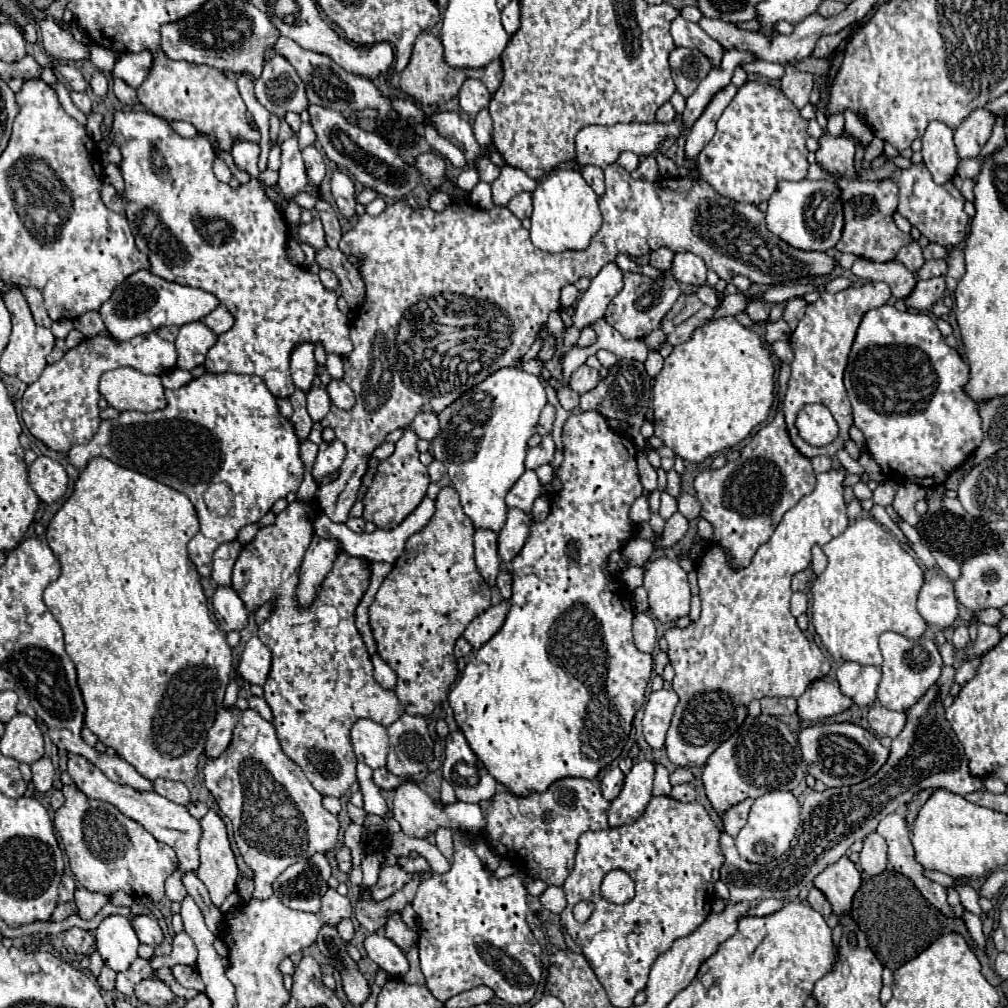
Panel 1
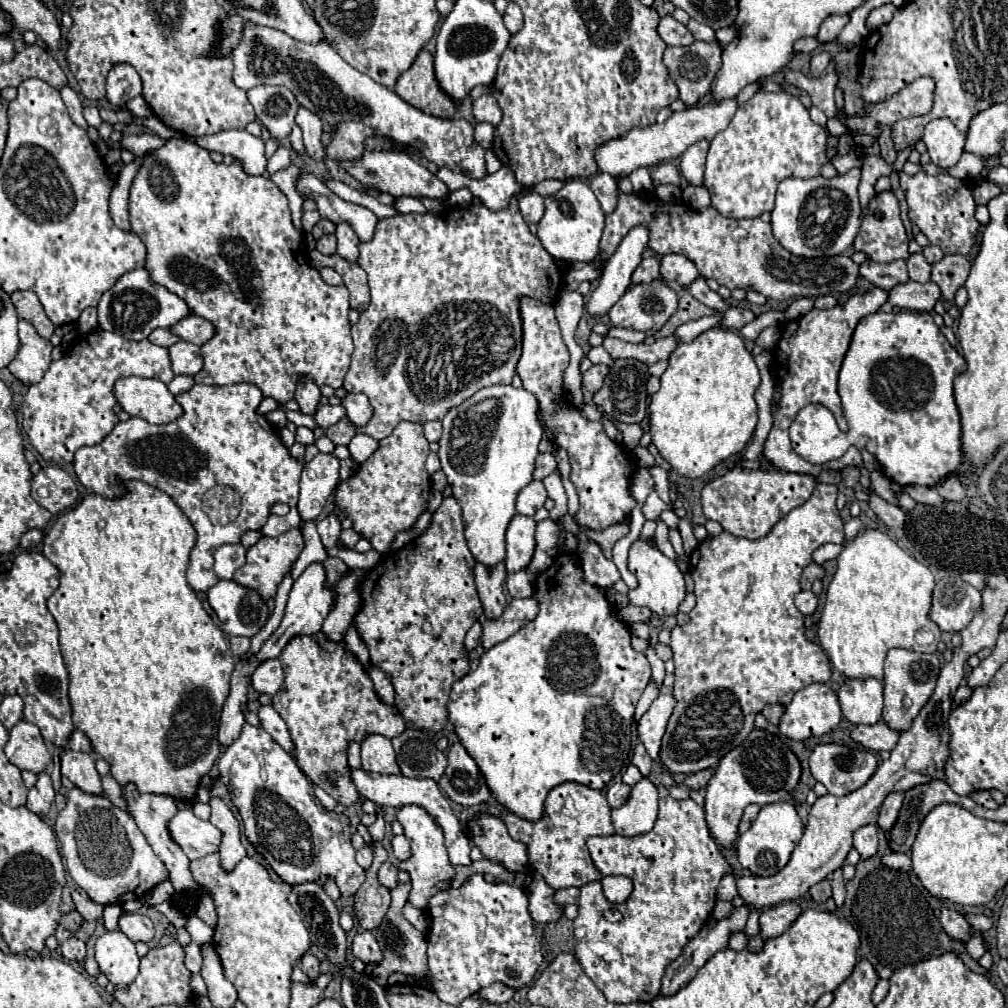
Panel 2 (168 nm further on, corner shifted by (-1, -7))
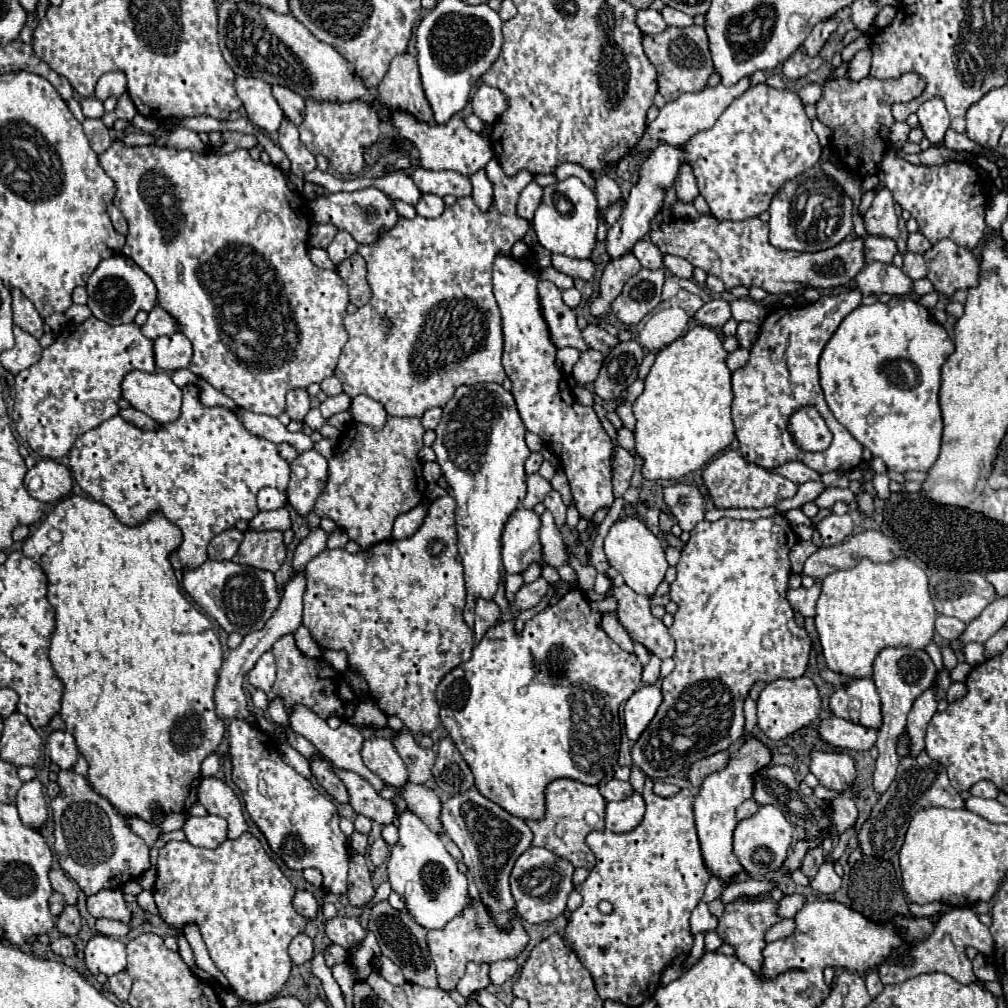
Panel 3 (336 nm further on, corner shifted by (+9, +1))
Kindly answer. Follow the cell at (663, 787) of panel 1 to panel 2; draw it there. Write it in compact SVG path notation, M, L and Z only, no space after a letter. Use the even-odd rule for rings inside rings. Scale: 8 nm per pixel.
M661 692L645 712L645 716L637 722L637 732L641 742L647 748L647 754L661 764L661 740L669 722L669 716L675 708L675 698L669 692Z

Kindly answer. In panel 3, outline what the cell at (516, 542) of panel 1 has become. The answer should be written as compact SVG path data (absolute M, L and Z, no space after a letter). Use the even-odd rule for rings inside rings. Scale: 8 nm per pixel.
M517 508L503 530L503 564L507 574L523 574L533 562L543 566L539 542L541 518L527 508Z

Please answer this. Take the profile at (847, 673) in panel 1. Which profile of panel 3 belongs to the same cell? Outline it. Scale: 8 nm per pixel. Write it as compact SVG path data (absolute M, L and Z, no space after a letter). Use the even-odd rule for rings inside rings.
M857 678L847 686L841 686L829 702L835 716L855 724L879 730L883 724L881 702L871 678Z

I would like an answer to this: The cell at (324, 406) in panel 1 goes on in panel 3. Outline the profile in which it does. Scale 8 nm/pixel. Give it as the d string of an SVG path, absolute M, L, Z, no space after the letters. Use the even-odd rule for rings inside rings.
M341 392L339 396L331 396L331 398L327 398L323 404L321 404L321 414L325 416L325 418L331 418L333 414L337 414L337 412L345 412L345 410L349 410L351 408L351 396L347 396L345 392Z

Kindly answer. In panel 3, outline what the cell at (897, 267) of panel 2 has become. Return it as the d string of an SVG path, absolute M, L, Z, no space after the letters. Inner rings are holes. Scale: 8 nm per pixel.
M867 236L865 238L865 260L867 262L885 262L889 264L897 252L895 240L883 236Z

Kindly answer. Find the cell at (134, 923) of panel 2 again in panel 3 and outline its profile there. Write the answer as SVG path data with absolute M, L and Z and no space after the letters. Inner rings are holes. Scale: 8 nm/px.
M99 890L97 894L87 896L87 910L95 918L113 918L125 924L131 920L131 912L121 890Z

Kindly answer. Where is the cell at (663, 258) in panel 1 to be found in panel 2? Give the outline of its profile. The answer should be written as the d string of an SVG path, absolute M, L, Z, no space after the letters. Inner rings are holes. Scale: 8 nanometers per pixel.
M649 256L645 260L641 260L641 264L637 266L637 270L633 272L633 278L631 282L633 284L649 284L653 280L661 278L661 264L659 264L659 258L657 256Z

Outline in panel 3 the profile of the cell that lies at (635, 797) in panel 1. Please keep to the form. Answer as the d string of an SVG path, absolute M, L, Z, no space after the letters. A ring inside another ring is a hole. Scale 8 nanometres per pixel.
M633 792L633 796L625 798L623 802L609 802L605 814L605 830L615 834L631 832L635 826L639 826L643 814L645 814L645 802L643 796L637 792Z

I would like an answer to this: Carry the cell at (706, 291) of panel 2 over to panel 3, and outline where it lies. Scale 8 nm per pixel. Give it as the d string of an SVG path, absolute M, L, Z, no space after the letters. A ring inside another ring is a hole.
M665 254L665 256L663 256L663 266L665 266L671 274L675 274L677 278L693 278L693 266L691 266L685 258Z

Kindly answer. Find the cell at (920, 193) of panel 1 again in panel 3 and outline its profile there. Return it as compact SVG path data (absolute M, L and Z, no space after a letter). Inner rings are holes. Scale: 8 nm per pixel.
M889 150L885 154L881 172L877 176L885 184L885 188L891 190L895 202L903 210L909 210L911 216L919 222L919 232L929 242L935 244L943 238L951 238L957 244L973 250L985 238L987 194L981 182L985 178L969 162L945 162L941 166L915 166L899 158L893 150Z

